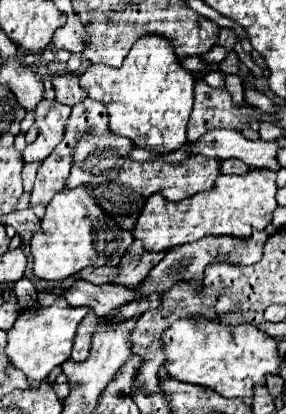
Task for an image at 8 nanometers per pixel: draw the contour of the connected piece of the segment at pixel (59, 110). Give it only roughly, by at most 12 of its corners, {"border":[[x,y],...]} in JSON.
{"border":[[43,100],[35,110],[39,136],[23,160],[45,160],[65,134],[71,106]]}

